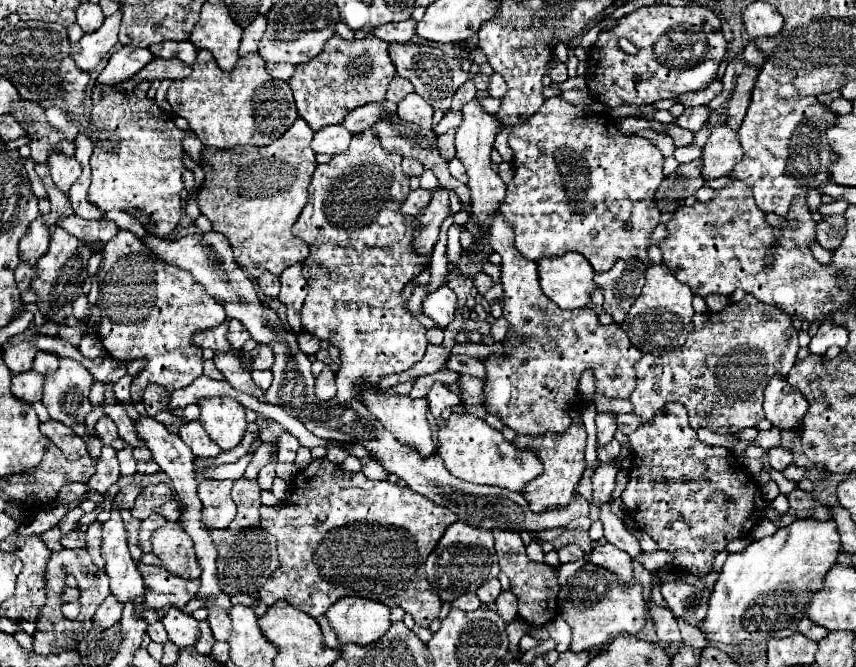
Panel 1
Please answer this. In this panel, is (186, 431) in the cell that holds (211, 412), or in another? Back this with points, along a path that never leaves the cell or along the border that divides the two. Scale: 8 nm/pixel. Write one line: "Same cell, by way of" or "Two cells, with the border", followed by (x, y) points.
Two cells, with the border (199, 421), (199, 423), (204, 427), (204, 430), (208, 433), (208, 436), (213, 440), (213, 443), (216, 443), (217, 447), (221, 448), (221, 451)

